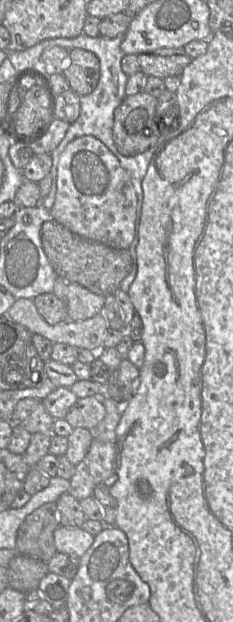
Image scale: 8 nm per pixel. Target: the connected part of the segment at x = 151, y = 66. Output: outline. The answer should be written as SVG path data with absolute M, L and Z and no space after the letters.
M160 48L138 56L140 71L147 76L161 79L180 76L184 68L192 61L184 48Z

